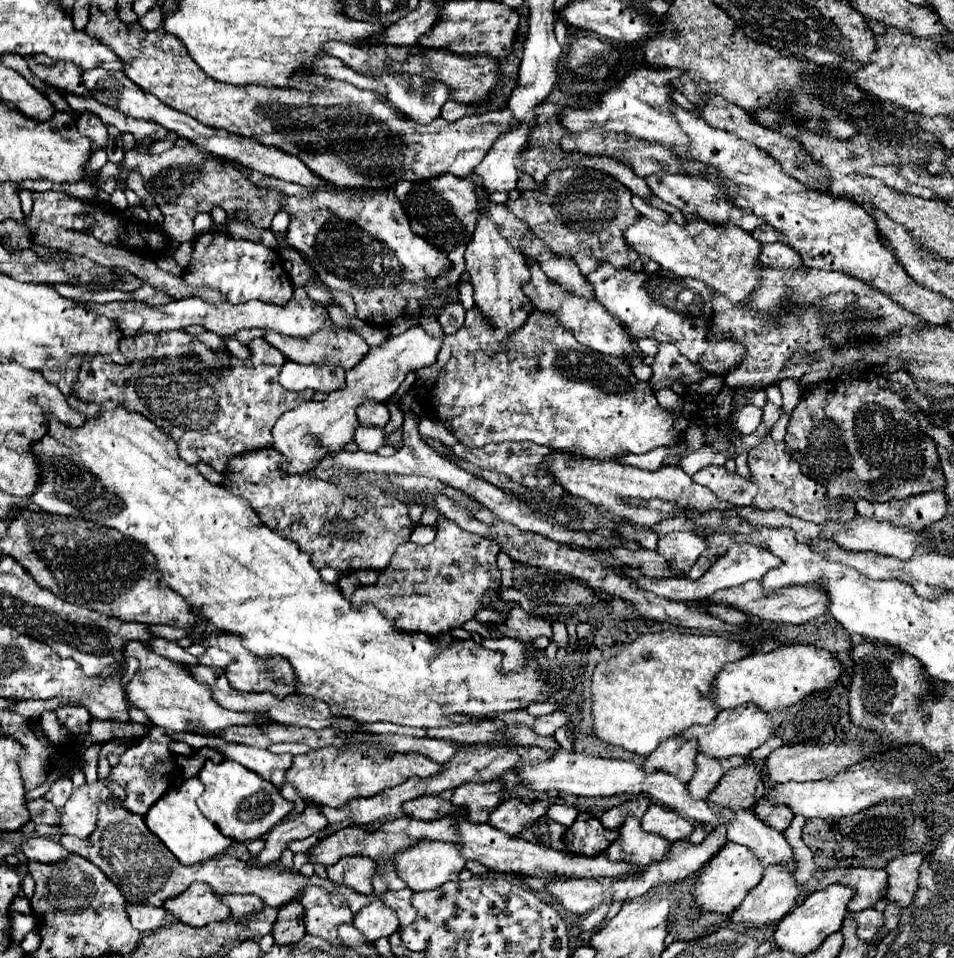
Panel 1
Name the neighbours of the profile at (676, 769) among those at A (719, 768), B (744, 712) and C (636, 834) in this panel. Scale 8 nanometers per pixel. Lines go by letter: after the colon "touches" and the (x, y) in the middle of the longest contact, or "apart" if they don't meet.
A: touches (695, 766)
B: touches (690, 738)
C: apart

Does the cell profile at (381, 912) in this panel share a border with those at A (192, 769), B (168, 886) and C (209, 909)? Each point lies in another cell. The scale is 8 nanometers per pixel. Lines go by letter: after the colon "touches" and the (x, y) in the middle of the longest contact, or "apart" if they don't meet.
A: apart
B: touches (364, 904)
C: apart

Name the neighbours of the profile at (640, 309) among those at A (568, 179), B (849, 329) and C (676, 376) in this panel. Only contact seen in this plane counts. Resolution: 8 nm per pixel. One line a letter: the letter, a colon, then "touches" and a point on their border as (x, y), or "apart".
A: touches (604, 260)
B: touches (722, 340)
C: touches (687, 357)

